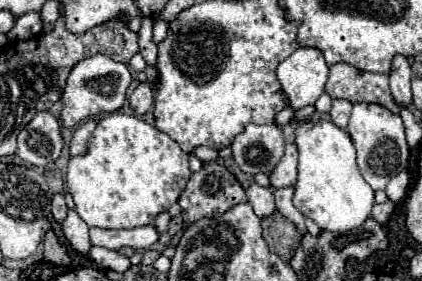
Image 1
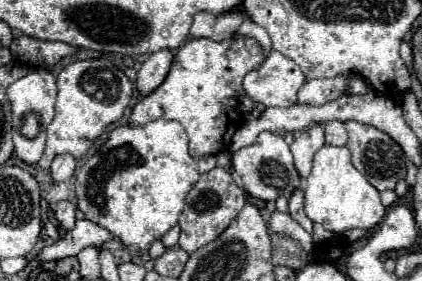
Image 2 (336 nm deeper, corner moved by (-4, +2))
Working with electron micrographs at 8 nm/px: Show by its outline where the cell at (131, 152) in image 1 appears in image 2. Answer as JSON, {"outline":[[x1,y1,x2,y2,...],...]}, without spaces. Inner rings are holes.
{"outline":[[153,120,145,126,115,126,109,132,107,142,81,164,75,176,75,194,77,208,85,214,87,220,103,226,113,236,117,236,127,248,137,248,147,252,153,240,159,240,175,224,183,210,185,196,199,180,197,162,187,152,187,134,179,122,173,120]]}

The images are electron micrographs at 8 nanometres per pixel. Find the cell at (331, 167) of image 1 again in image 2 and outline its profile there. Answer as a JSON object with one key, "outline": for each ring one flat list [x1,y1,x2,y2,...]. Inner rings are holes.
{"outline":[[325,144,313,158,313,170,305,180,305,214,309,220,323,224,329,232,343,234,351,228,371,230,381,224,385,208,379,200,377,188,351,164,351,152,347,146]]}

